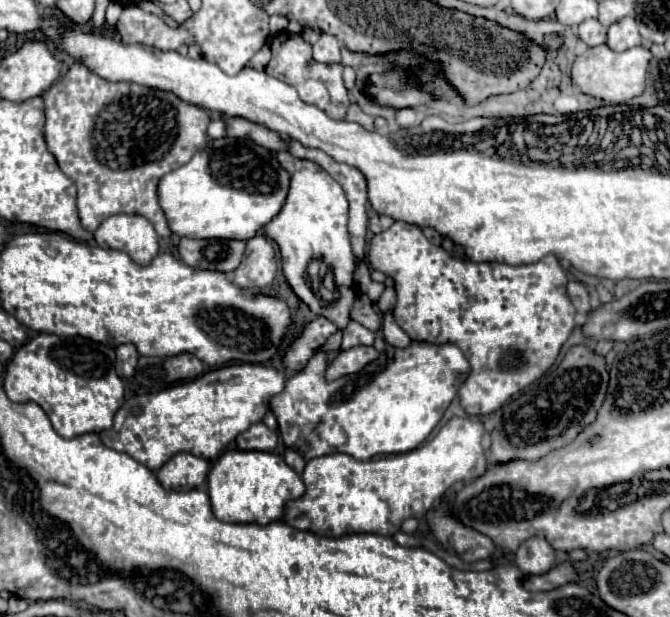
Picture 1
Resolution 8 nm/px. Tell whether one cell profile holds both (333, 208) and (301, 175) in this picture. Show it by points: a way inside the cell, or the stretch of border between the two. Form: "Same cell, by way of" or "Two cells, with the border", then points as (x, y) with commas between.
Same cell, by way of (335, 205)

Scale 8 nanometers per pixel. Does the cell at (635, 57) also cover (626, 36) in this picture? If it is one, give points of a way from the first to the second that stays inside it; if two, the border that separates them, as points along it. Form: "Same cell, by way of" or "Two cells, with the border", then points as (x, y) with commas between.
Two cells, with the border (606, 44), (614, 52), (624, 52), (624, 50), (629, 50), (636, 46), (648, 48), (652, 52)

